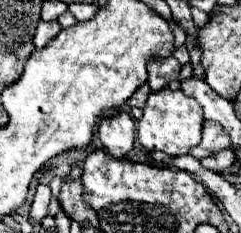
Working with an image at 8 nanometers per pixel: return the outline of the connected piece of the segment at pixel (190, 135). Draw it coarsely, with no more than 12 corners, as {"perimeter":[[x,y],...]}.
{"perimeter":[[150,92],[138,120],[146,150],[186,154],[202,138],[200,104]]}

